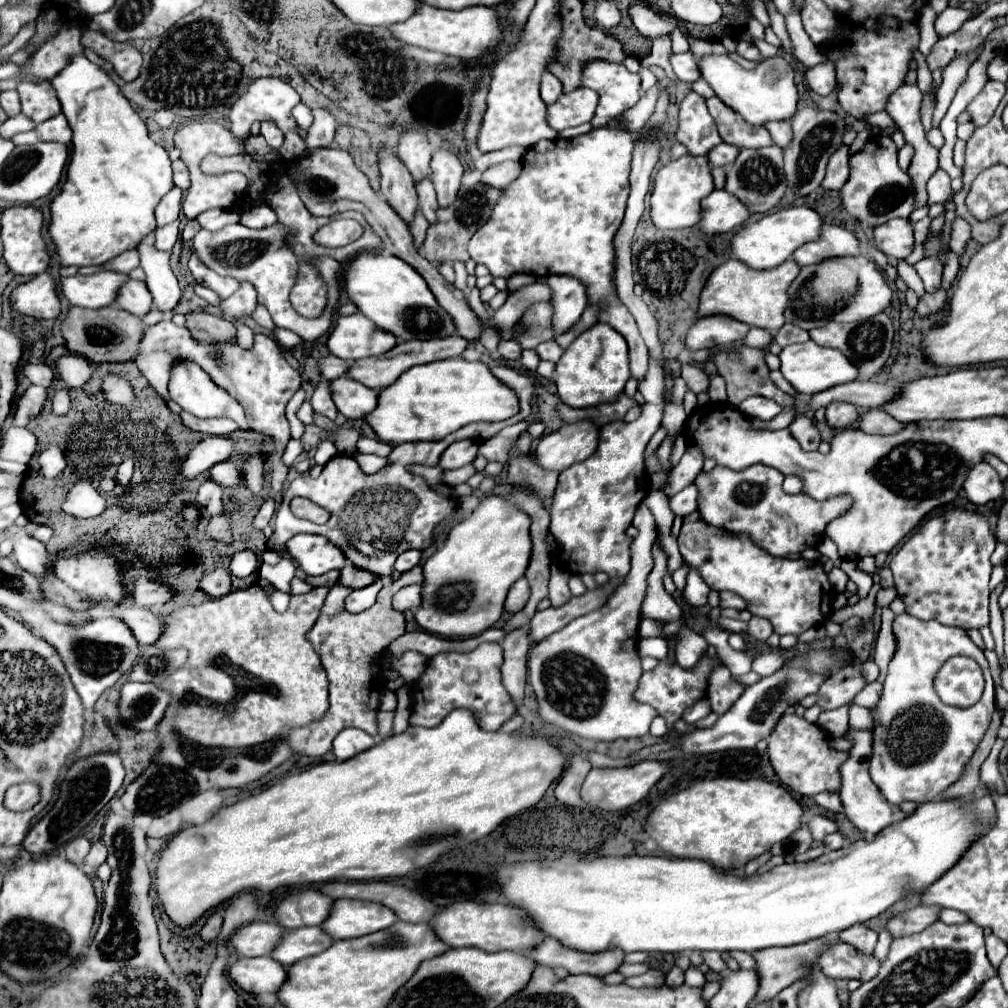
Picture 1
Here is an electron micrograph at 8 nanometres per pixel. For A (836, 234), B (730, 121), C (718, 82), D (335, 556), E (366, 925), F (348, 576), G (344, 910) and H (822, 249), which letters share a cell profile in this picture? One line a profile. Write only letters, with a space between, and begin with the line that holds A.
A H
B
C
D
E G
F

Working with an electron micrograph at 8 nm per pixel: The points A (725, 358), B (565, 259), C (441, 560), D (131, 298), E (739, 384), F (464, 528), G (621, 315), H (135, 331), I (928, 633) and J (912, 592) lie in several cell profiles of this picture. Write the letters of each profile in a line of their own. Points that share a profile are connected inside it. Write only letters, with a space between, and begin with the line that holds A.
A E
B G
C F
D
H
I
J

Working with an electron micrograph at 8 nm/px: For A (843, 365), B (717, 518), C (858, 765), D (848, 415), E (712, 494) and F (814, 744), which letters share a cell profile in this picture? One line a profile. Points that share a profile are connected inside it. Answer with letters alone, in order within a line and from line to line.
A
B E
C
D
F

